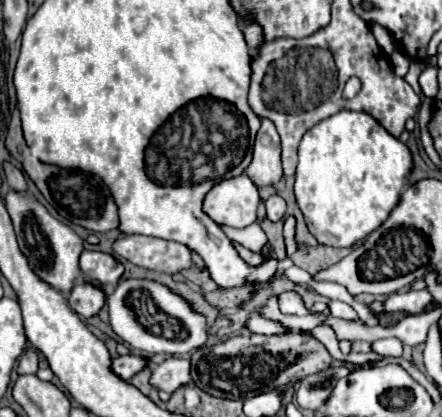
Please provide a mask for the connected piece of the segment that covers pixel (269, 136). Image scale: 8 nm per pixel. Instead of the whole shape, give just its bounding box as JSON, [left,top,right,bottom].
[246,118,282,186]

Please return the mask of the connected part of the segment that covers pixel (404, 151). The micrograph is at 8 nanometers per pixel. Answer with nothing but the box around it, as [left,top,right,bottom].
[294,110,412,248]

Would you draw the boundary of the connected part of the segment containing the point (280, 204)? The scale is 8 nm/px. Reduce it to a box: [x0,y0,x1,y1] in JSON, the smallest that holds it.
[266,194,286,222]

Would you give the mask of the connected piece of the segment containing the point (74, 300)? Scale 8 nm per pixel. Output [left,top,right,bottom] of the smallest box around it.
[68,282,104,318]

